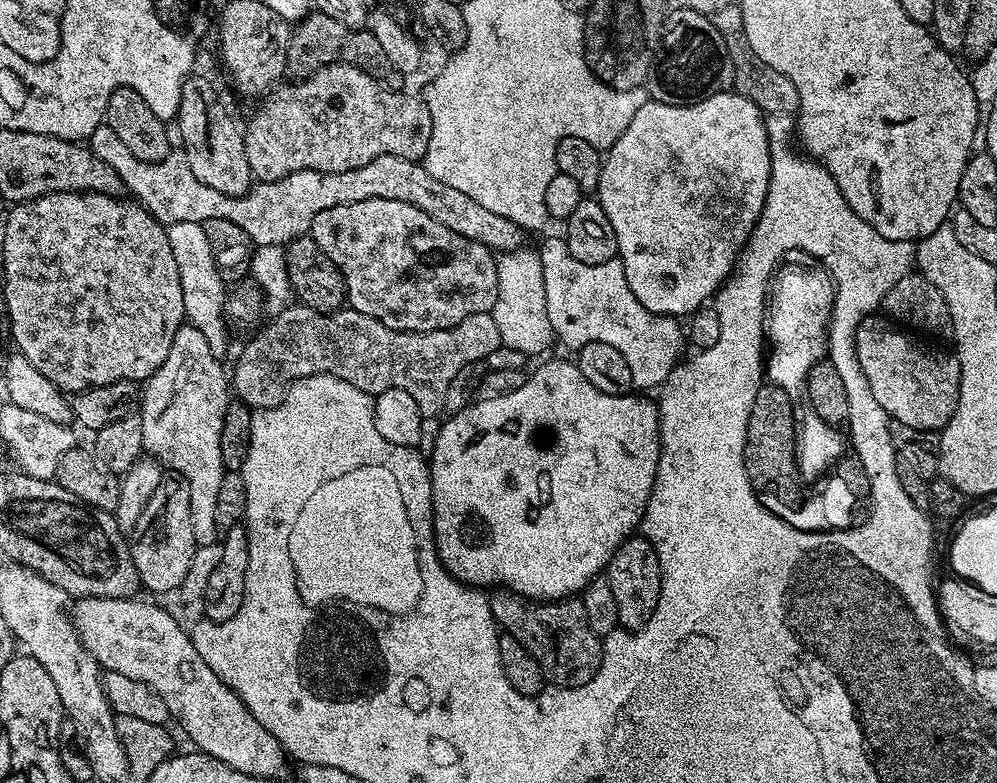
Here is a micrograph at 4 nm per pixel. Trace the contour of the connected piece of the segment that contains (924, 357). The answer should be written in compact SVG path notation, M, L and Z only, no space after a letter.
M880 314L864 317L856 331L856 353L862 366L862 374L866 374L866 382L870 386L870 394L882 410L895 423L917 428L919 432L939 433L950 422L954 410L958 406L960 393L960 363L955 351L935 348L932 344L923 344L912 336L907 336L903 327L897 326L891 319Z

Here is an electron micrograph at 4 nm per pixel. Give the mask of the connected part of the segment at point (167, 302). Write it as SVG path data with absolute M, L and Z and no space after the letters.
M55 192L54 194L39 196L36 200L21 200L9 207L12 209L9 210L8 221L4 224L4 308L8 311L8 328L12 331L13 342L16 343L15 351L24 356L26 362L31 362L39 372L46 374L46 378L50 378L50 382L54 382L54 386L58 386L60 391L65 394L75 394L94 386L106 386L110 382L118 382L119 380L147 381L148 377L154 374L154 370L158 370L158 366L162 366L162 362L166 362L166 354L170 354L170 342L174 342L174 334L178 334L180 325L185 323L186 320L184 307L182 306L182 278L178 278L178 262L174 262L174 253L170 250L167 227L157 222L143 204L132 198L124 199L120 196L103 196L97 192L83 194L78 192Z

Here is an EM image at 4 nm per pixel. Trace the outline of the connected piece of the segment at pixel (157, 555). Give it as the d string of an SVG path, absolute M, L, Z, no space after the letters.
M175 474L161 479L158 490L154 490L150 502L146 502L146 510L142 510L142 518L138 518L130 533L130 547L132 561L145 589L172 593L179 590L186 578L186 570L190 570L190 558L194 558L198 547L190 514L190 486L187 480Z

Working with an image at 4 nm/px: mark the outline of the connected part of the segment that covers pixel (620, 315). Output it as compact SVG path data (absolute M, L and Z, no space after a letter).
M556 236L550 237L544 245L539 246L538 253L542 262L542 282L546 286L546 314L550 318L553 337L559 343L561 340L571 350L579 350L586 346L586 342L606 342L614 346L614 350L619 350L622 358L626 358L632 371L633 389L656 390L663 386L668 375L676 369L685 355L686 332L683 327L680 329L681 321L674 316L656 316L646 310L646 306L642 306L642 302L634 298L626 282L624 267L618 258L605 264L578 262L578 258L568 252L567 243Z

